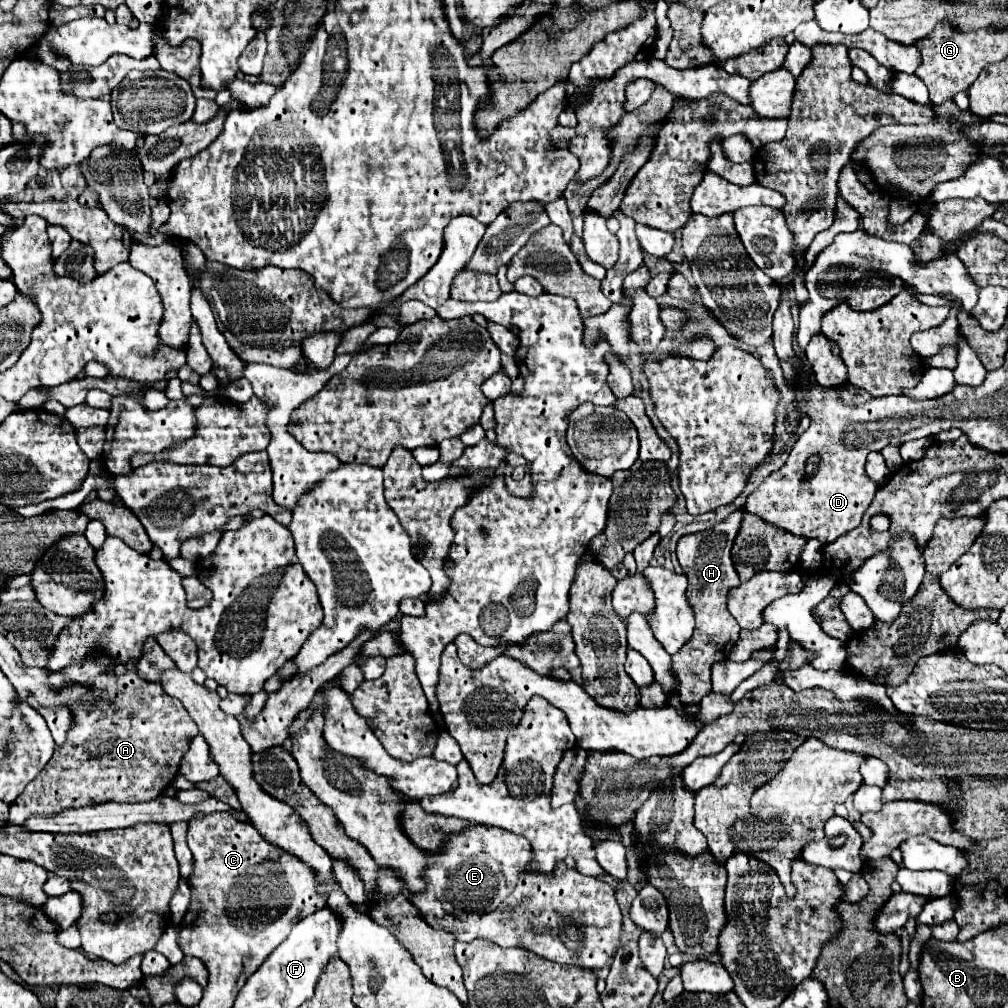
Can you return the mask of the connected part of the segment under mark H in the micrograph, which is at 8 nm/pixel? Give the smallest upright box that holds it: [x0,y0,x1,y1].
[673,508,745,704]

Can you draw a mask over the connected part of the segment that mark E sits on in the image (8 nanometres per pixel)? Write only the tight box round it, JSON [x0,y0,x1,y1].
[409,824,623,970]

